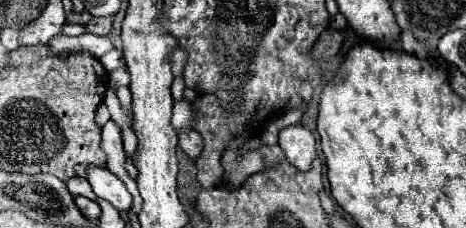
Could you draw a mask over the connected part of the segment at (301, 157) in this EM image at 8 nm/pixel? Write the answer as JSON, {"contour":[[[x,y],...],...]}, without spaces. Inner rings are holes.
{"contour":[[[297,123],[281,129],[279,145],[291,165],[295,165],[299,171],[311,169],[311,161],[315,159],[317,151],[315,151],[315,137],[307,127]]]}

